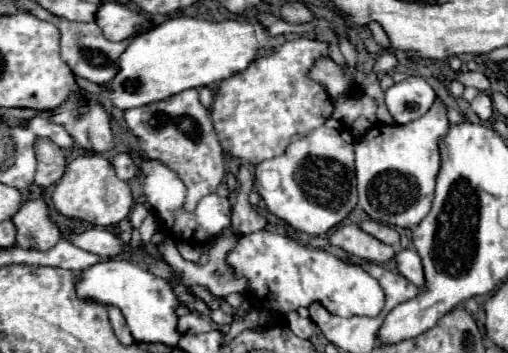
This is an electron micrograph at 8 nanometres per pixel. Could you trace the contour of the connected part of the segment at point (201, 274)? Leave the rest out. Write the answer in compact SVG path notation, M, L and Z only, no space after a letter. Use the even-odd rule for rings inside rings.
M226 234L224 238L216 240L216 248L210 248L210 260L206 266L198 266L192 262L186 262L180 254L176 244L168 240L160 240L156 244L160 256L180 274L180 278L194 286L204 284L208 286L216 296L226 298L232 292L248 292L248 280L244 276L238 276L226 262L226 256L232 252L232 246L236 246L236 234Z

